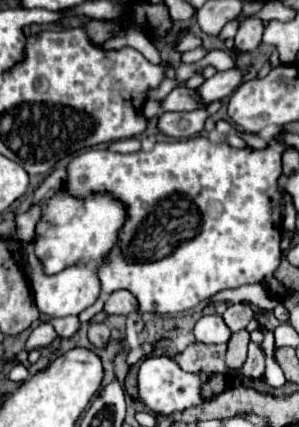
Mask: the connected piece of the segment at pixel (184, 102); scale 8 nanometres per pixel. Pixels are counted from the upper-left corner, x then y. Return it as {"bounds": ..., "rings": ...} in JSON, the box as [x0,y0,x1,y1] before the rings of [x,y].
{"bounds":[162,85,208,111],"rings":[[[180,85],[166,95],[162,101],[162,111],[194,111],[194,109],[206,109],[208,103],[200,97],[196,89],[188,89],[186,85]]]}

